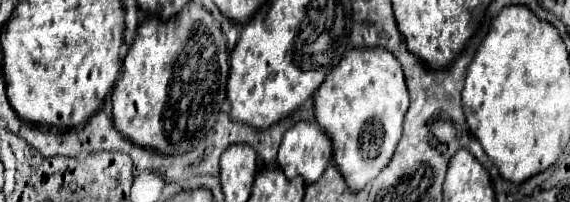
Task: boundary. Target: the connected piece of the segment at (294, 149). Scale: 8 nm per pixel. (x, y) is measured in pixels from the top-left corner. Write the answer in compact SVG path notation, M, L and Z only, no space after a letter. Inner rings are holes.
M299 120L285 132L277 154L277 164L289 180L301 174L305 182L311 184L321 178L331 158L333 144L321 126L317 122Z

